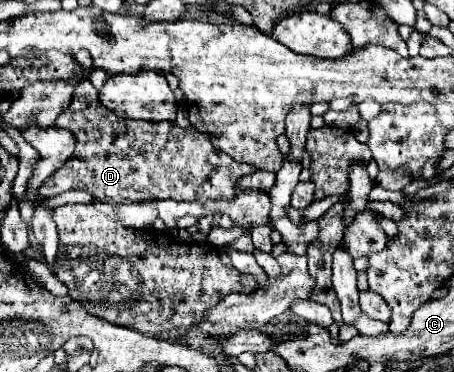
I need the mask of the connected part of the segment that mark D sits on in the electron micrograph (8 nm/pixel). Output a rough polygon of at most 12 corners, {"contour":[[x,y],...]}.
{"contour":[[88,93],[40,197],[232,201],[252,165],[208,133],[120,119]]}

